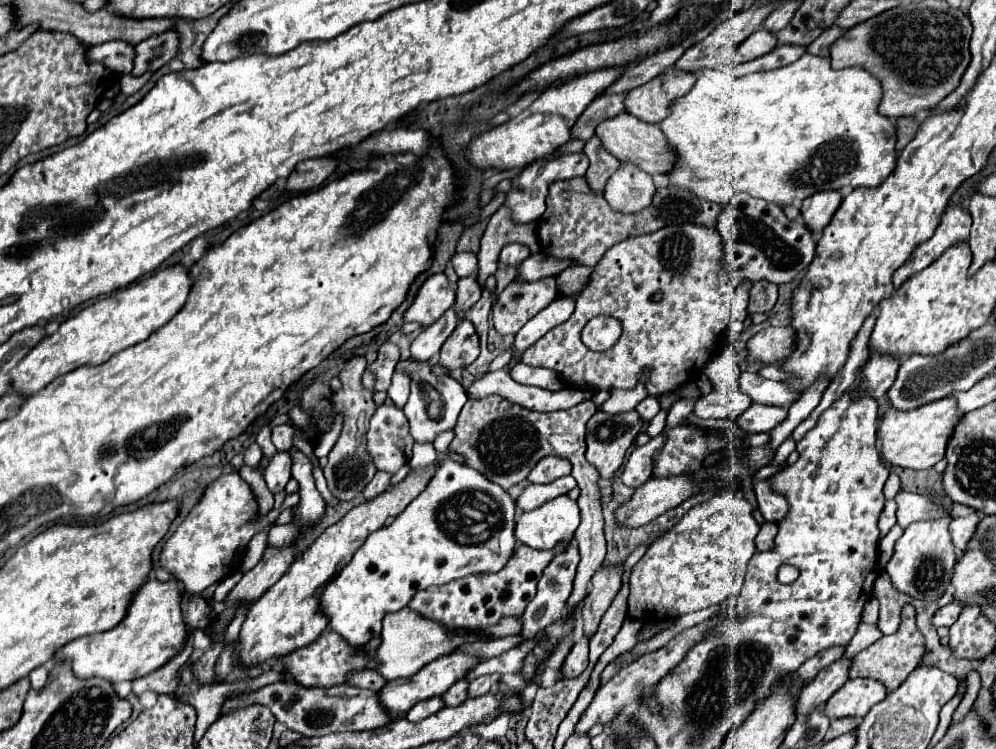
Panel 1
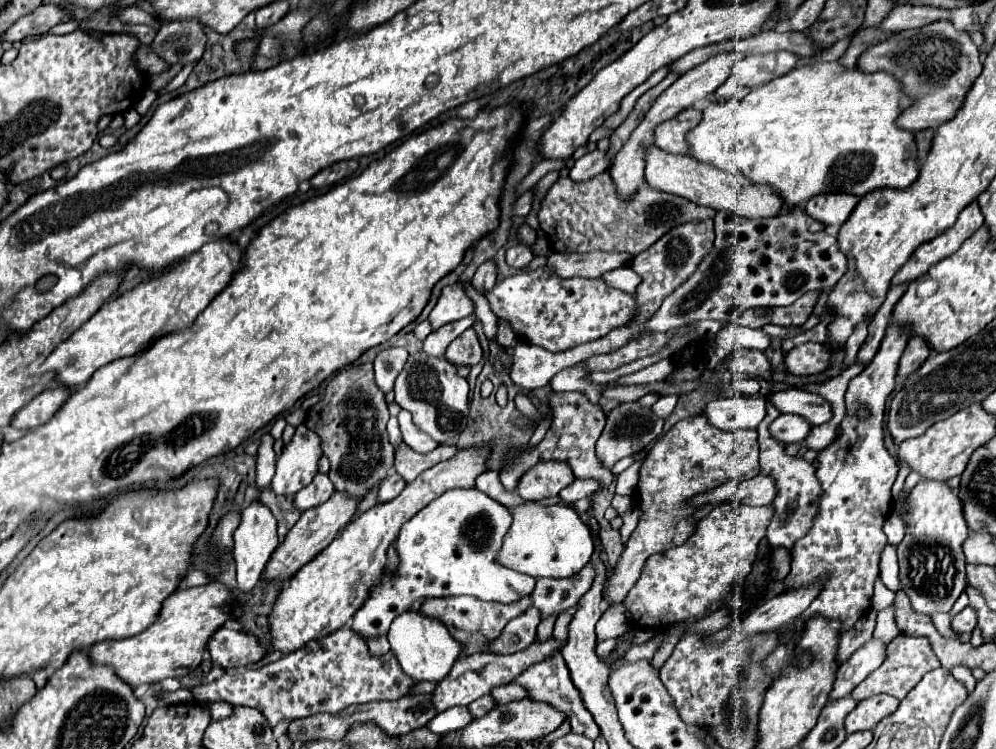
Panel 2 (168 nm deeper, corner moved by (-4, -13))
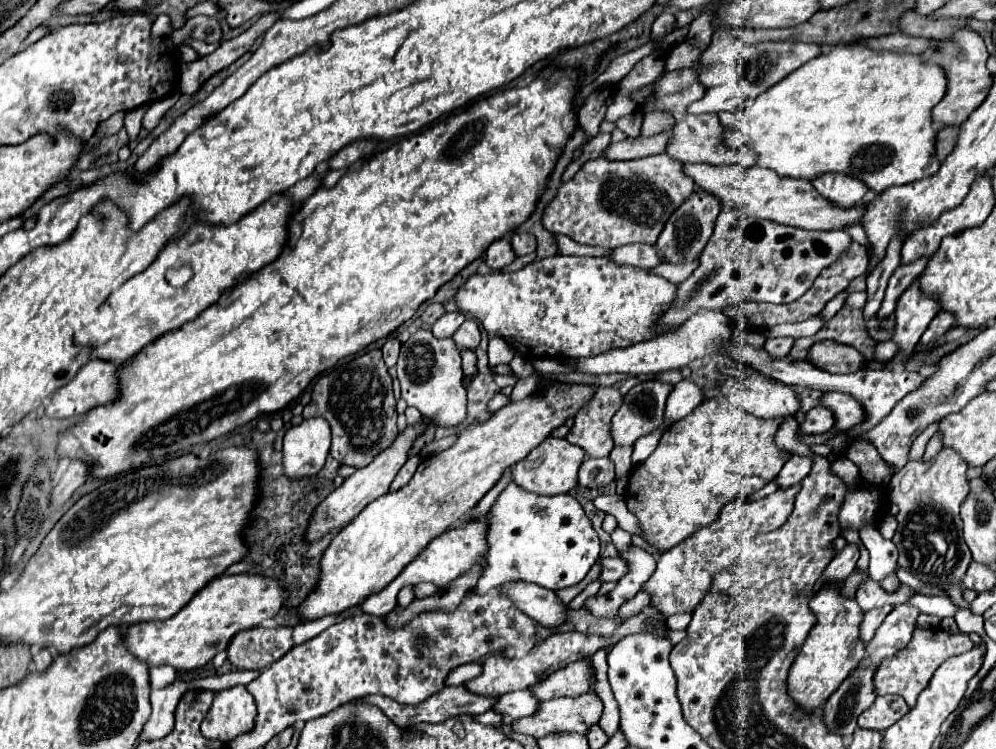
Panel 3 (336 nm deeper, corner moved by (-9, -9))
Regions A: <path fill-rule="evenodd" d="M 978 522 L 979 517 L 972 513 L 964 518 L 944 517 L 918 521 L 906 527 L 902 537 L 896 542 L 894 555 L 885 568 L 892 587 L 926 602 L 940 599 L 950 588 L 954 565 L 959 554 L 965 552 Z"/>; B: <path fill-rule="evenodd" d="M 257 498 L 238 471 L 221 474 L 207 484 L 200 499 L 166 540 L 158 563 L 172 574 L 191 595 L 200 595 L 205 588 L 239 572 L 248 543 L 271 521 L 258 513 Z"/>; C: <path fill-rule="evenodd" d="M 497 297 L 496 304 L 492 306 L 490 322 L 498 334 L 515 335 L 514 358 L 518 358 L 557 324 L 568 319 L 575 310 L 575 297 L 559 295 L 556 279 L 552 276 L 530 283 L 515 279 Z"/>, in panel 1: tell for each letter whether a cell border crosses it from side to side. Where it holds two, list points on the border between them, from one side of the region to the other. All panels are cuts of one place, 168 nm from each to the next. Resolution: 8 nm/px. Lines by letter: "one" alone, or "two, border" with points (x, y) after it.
A: two, border (952, 517), (948, 524), (948, 533), (958, 555)
B: one
C: two, border (558, 294), (536, 313), (514, 334)

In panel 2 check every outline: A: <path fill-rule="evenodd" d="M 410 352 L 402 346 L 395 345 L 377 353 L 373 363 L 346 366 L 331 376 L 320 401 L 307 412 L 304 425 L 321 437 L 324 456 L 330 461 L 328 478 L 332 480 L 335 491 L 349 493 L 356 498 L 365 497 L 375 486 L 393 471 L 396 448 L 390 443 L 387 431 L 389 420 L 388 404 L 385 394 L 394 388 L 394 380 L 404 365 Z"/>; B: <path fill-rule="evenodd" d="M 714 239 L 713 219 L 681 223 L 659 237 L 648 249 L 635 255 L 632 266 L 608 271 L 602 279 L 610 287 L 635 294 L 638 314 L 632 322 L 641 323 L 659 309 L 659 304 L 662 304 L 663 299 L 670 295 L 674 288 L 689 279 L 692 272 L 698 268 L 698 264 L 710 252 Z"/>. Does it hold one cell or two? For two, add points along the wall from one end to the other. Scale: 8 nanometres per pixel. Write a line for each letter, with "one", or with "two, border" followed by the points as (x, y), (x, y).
A: two, border (373, 363), (374, 380), (377, 387), (384, 394)
B: two, border (630, 267), (640, 276), (635, 293)

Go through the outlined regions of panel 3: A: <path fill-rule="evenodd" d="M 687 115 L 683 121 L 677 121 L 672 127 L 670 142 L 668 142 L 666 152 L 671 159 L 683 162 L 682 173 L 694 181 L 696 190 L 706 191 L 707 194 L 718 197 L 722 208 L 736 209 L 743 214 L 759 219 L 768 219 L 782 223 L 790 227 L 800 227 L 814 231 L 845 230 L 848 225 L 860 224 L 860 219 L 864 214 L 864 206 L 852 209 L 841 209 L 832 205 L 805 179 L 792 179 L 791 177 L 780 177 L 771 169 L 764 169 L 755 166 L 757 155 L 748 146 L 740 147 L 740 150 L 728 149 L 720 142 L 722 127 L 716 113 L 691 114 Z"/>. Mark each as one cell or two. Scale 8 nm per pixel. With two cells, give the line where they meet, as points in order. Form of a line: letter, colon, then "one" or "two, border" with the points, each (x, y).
A: two, border (684, 164), (686, 162), (702, 162), (708, 164), (738, 164), (745, 167), (754, 166)

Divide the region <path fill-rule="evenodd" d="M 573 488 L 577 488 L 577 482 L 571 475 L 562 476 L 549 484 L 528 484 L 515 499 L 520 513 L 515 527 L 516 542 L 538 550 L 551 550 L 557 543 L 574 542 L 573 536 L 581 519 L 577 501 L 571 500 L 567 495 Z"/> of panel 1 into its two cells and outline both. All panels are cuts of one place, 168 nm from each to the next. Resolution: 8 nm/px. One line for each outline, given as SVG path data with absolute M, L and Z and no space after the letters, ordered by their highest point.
M571 475L562 476L549 484L530 483L515 499L517 511L519 513L531 512L553 498L567 495L573 488L577 488L577 482Z
M568 495L558 496L545 502L538 509L518 514L515 527L516 542L527 544L538 550L551 550L557 546L557 543L561 542L569 544L574 542L573 536L580 520L577 501L571 500Z

